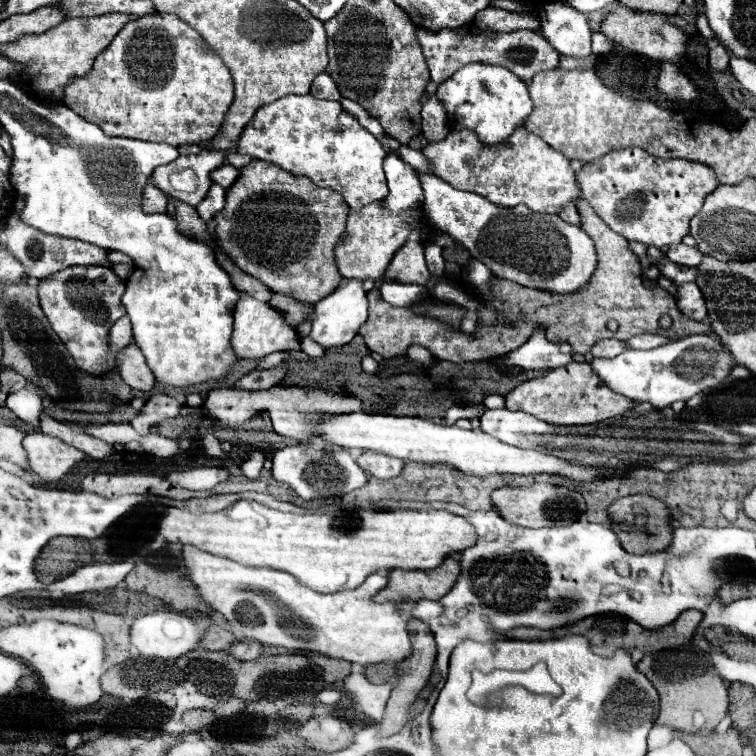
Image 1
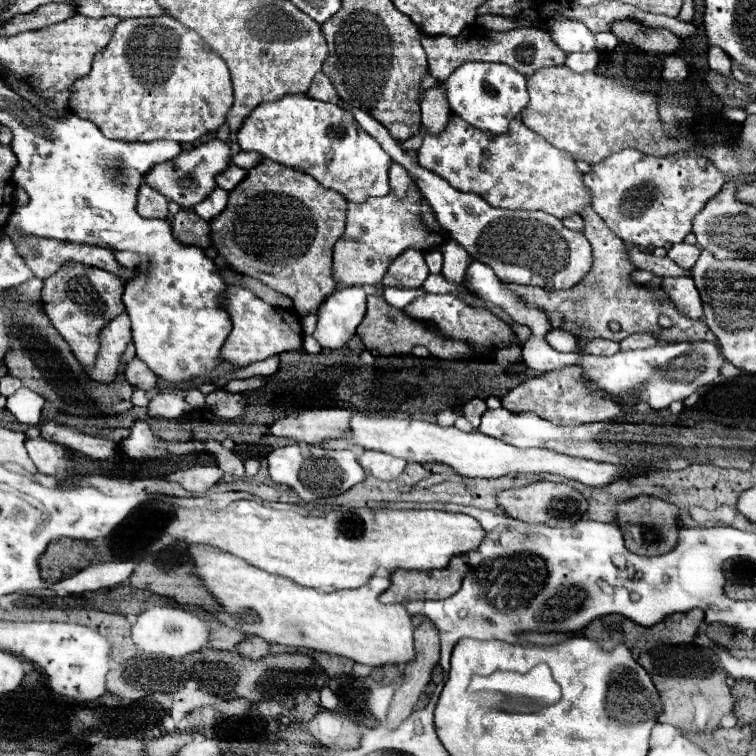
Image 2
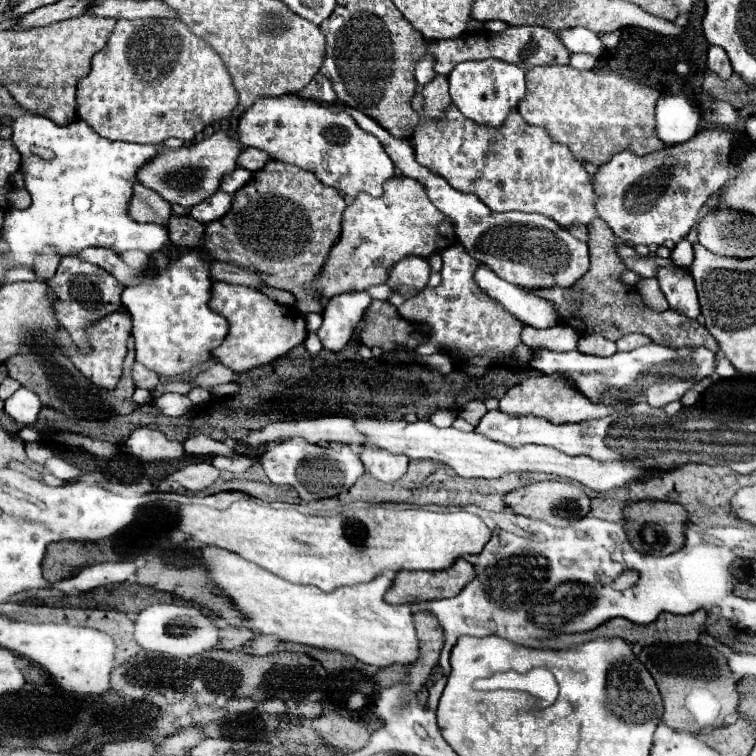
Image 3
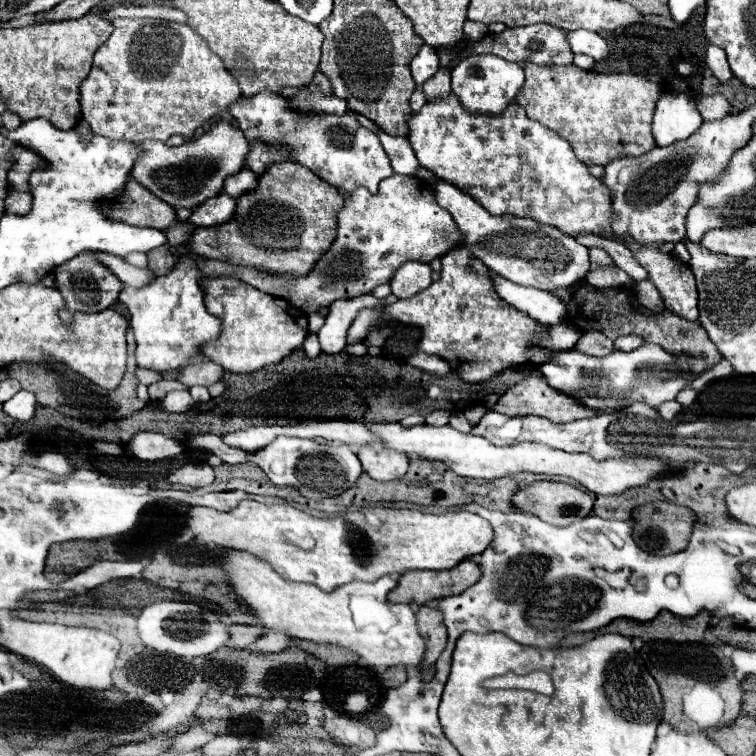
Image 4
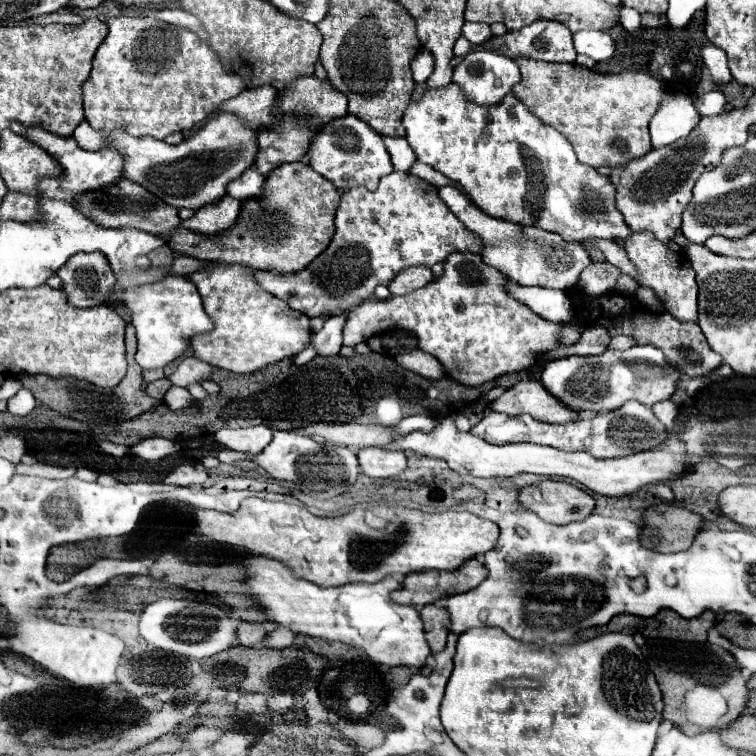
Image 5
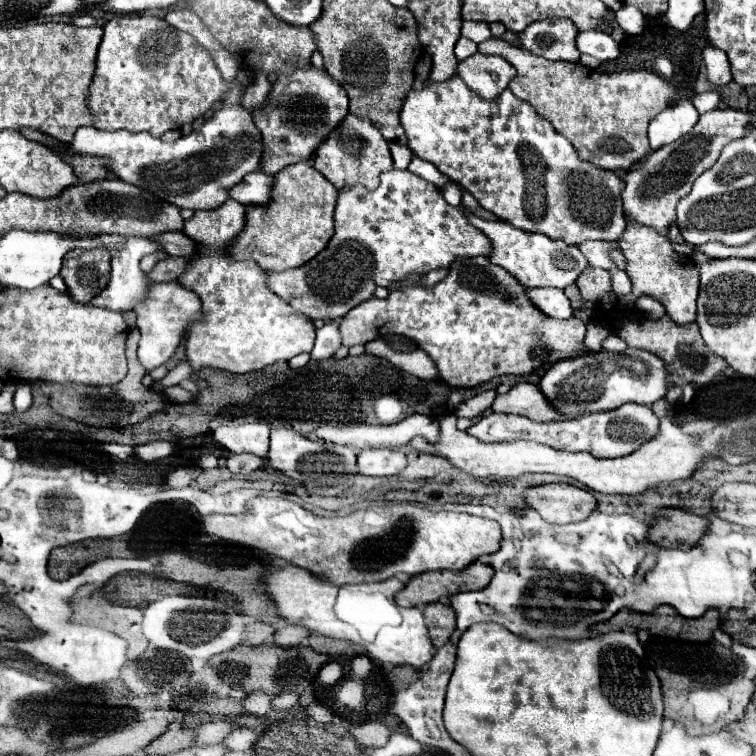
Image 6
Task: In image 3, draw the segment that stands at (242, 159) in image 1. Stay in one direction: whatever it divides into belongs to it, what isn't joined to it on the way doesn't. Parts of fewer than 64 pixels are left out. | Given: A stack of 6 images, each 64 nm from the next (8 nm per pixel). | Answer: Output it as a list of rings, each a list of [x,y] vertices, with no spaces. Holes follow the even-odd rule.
[[[246,148],[240,158],[238,158],[238,166],[250,170],[250,172],[258,172],[260,168],[264,168],[264,164],[270,160],[268,152],[262,152],[258,148]]]

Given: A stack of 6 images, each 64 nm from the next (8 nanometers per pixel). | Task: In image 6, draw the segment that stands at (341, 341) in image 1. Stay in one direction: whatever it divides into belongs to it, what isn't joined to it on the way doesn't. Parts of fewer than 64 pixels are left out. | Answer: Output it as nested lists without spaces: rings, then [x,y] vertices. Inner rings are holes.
[[[326,322],[316,332],[316,344],[310,352],[312,360],[324,360],[330,358],[340,348],[340,334],[338,334],[338,322]]]

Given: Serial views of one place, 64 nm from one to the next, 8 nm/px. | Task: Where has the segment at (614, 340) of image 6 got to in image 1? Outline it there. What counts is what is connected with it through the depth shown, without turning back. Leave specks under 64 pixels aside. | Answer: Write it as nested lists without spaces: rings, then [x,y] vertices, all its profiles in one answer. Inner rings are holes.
[[[638,334],[638,336],[632,336],[626,344],[628,344],[628,348],[634,348],[634,350],[650,350],[650,348],[662,346],[662,344],[666,344],[666,342],[668,342],[668,338],[664,338],[664,336]]]

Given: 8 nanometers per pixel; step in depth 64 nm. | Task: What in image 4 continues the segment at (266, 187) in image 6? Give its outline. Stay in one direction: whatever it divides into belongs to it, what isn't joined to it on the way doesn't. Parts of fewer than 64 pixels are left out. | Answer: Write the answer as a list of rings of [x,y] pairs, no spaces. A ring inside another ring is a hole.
[[[242,168],[238,174],[230,176],[226,182],[224,182],[224,192],[230,194],[232,198],[238,198],[240,194],[246,194],[246,192],[252,192],[258,188],[258,176],[250,170],[250,168]]]

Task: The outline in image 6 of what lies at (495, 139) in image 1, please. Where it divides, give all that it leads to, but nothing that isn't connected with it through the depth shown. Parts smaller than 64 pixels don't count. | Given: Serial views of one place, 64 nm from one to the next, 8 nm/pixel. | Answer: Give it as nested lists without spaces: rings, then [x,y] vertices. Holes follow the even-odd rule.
[[[476,52],[474,56],[458,64],[456,74],[478,96],[490,100],[508,86],[508,82],[516,76],[516,70],[500,56],[482,56],[480,52]]]

